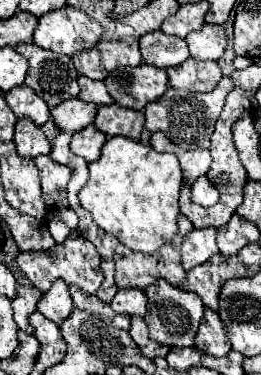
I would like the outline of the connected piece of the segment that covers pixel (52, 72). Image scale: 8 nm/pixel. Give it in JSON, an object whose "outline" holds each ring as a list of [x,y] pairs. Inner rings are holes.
{"outline":[[[18,44],[16,50],[28,60],[30,66],[26,86],[46,100],[50,110],[60,102],[78,96],[78,70],[70,58],[42,50],[36,44]]]}

